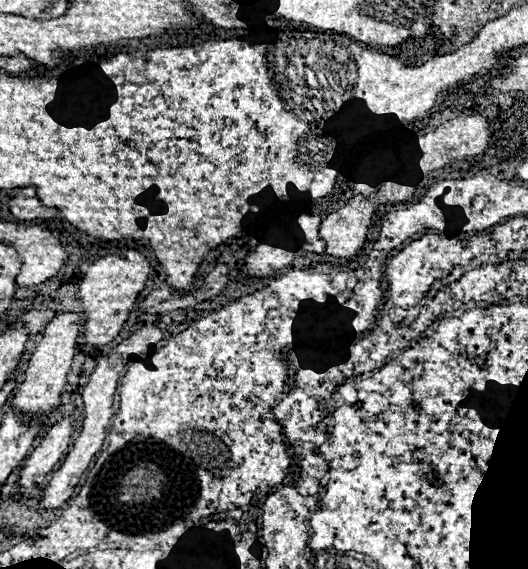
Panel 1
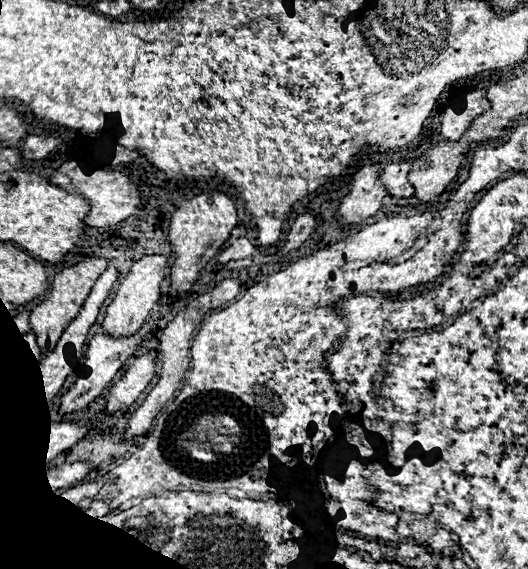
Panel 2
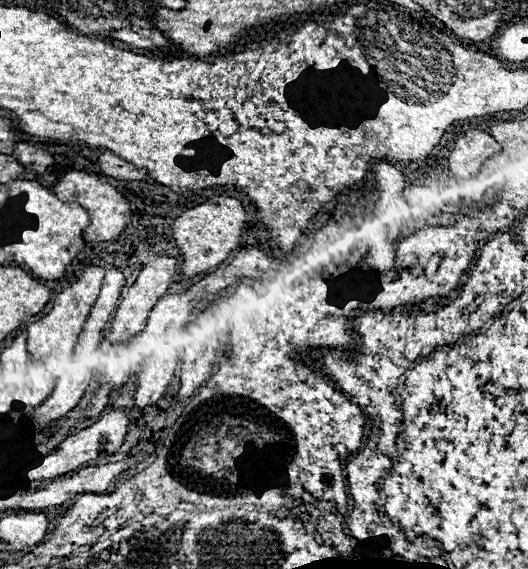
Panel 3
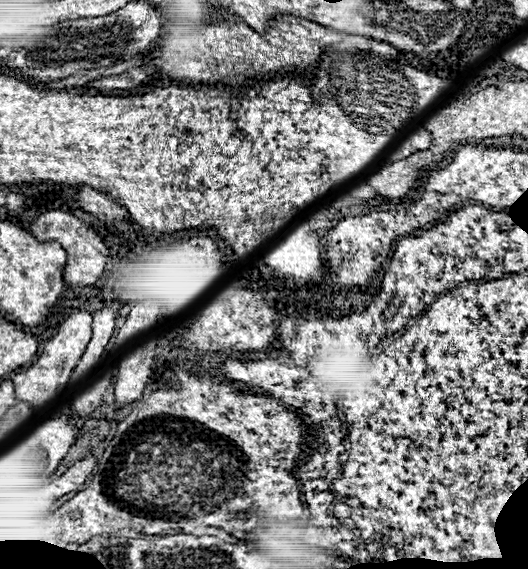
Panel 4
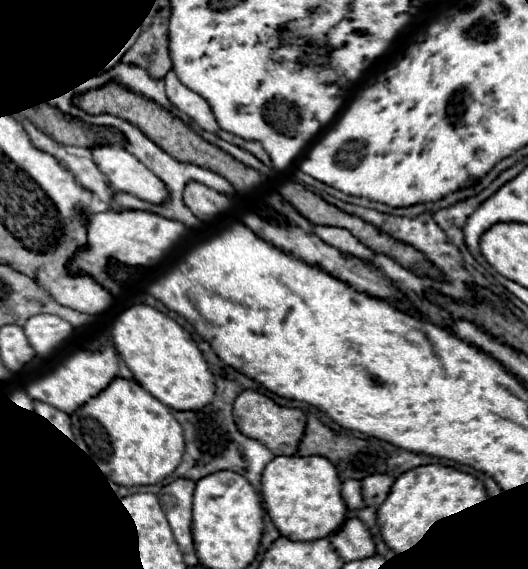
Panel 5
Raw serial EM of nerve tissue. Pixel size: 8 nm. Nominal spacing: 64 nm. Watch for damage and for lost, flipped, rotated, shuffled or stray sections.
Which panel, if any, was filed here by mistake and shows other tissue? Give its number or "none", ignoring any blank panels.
5

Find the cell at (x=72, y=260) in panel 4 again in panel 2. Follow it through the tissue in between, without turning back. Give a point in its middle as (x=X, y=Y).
(x=113, y=199)

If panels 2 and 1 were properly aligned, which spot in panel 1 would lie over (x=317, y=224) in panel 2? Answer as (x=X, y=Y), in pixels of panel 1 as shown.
(x=237, y=269)

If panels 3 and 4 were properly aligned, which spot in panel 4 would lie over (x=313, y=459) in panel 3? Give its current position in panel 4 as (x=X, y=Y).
(x=265, y=474)

